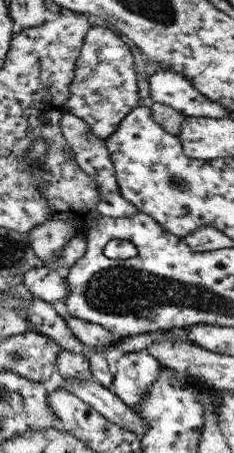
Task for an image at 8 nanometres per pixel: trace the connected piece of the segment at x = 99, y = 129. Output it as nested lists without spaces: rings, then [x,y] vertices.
[[[91,26],[86,32],[70,84],[68,112],[83,119],[90,133],[107,142],[108,136],[119,128],[121,119],[138,104],[137,73],[133,69],[131,48],[107,27]]]

